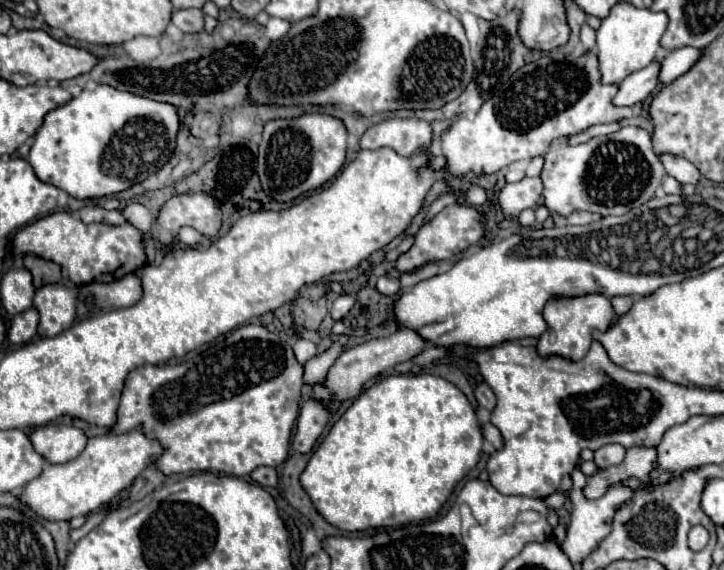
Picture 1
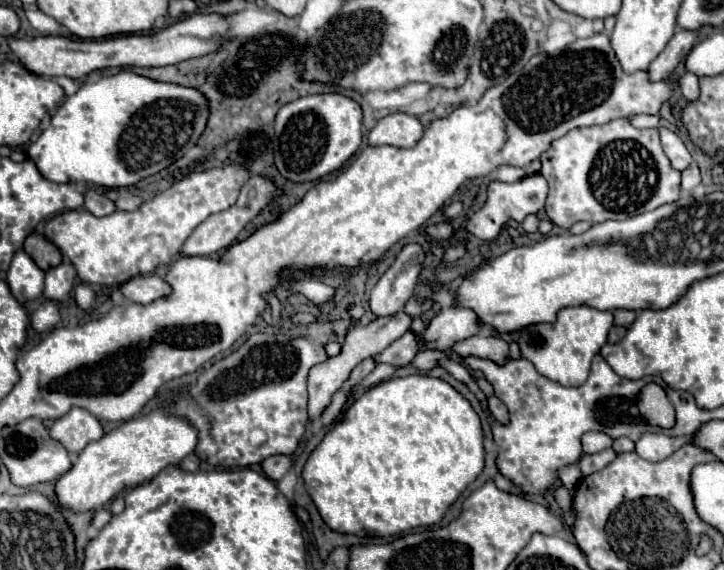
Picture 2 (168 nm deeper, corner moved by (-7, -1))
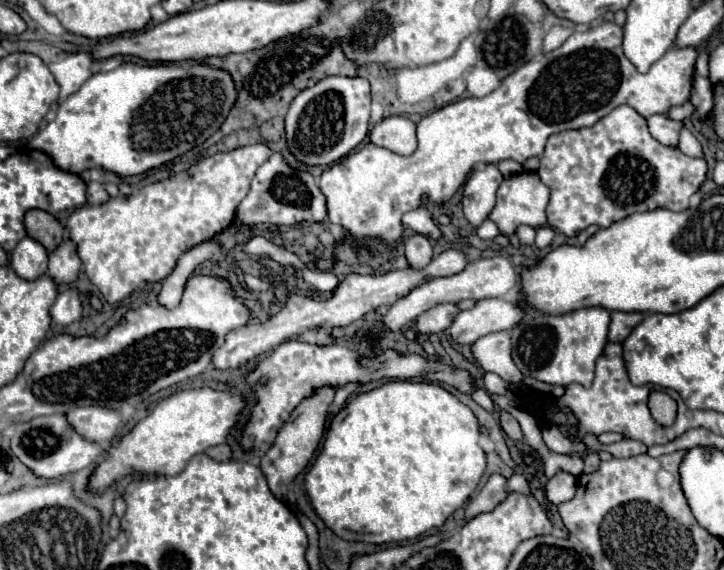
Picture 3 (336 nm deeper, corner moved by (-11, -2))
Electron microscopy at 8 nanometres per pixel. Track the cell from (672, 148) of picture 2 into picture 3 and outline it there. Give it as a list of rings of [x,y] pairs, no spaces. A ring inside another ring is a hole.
[[[662,114],[650,116],[648,118],[648,128],[650,134],[664,146],[676,148],[678,146],[678,138],[680,138],[680,130],[682,130],[682,122],[674,122]]]

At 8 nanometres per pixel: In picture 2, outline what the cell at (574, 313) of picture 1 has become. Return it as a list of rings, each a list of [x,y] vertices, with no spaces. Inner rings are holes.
[[[566,307],[558,313],[558,319],[552,327],[536,323],[518,331],[520,355],[528,359],[536,371],[540,371],[540,375],[566,387],[580,387],[580,383],[584,383],[588,377],[592,357],[606,343],[612,325],[614,319],[610,311],[598,311],[592,307]]]

